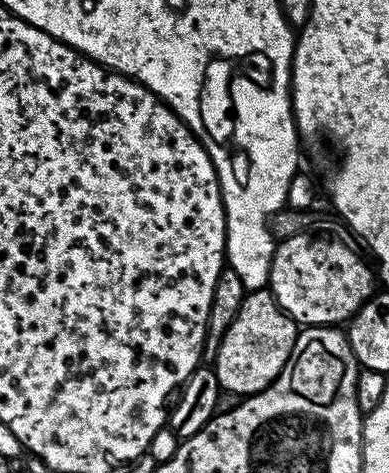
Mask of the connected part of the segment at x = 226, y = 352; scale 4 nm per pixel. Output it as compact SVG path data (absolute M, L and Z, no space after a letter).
M263 289L257 292L256 299L258 299L258 339L248 340L243 345L242 351L238 351L237 330L231 329L220 345L216 364L219 388L223 392L231 391L232 394L238 395L237 397L254 395L274 382L274 378L290 360L300 330L299 324L280 309L280 305L269 290Z

